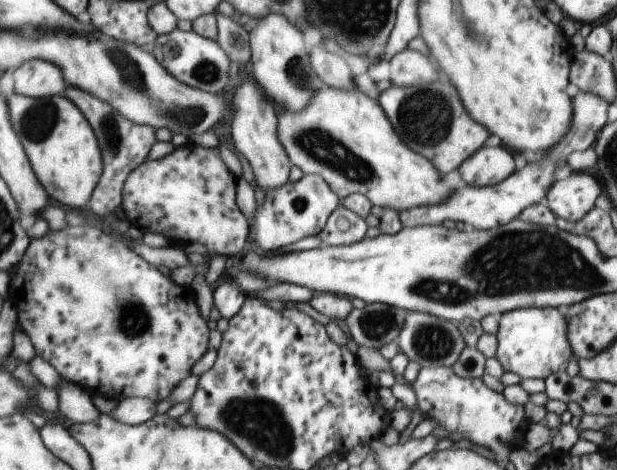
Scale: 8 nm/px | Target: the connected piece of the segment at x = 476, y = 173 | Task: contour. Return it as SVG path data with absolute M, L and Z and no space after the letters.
M482 146L461 165L459 175L464 184L490 186L507 179L515 165L507 151L501 147Z

